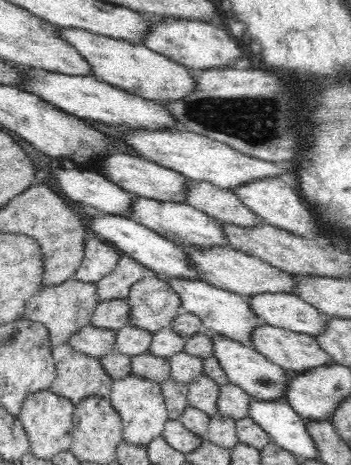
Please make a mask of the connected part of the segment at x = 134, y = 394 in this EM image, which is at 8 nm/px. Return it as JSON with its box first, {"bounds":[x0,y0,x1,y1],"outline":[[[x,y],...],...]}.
{"bounds":[109,374,169,446],"outline":[[[132,374],[122,379],[113,380],[109,399],[116,412],[120,414],[124,442],[131,445],[147,446],[152,439],[161,436],[169,417],[160,383],[156,380]]]}

